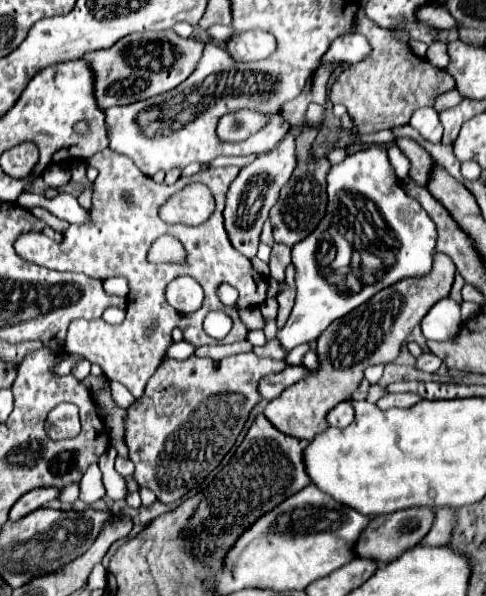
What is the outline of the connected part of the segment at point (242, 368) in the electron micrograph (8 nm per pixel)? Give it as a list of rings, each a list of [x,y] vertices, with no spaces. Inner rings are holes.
[[[254,352],[218,362],[198,356],[188,360],[166,358],[148,380],[144,396],[128,408],[126,446],[136,466],[136,482],[150,488],[166,504],[194,490],[228,454],[248,414],[262,400],[258,382],[284,368],[288,368],[288,362],[258,358]]]

